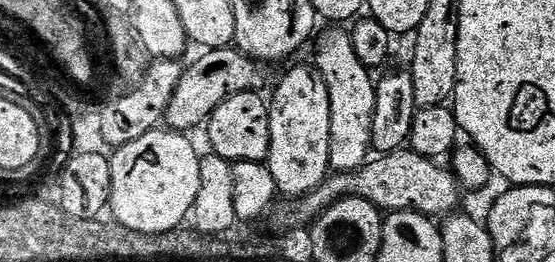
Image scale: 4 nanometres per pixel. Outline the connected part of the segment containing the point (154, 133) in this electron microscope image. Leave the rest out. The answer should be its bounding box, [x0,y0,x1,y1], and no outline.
[110,127,201,233]

